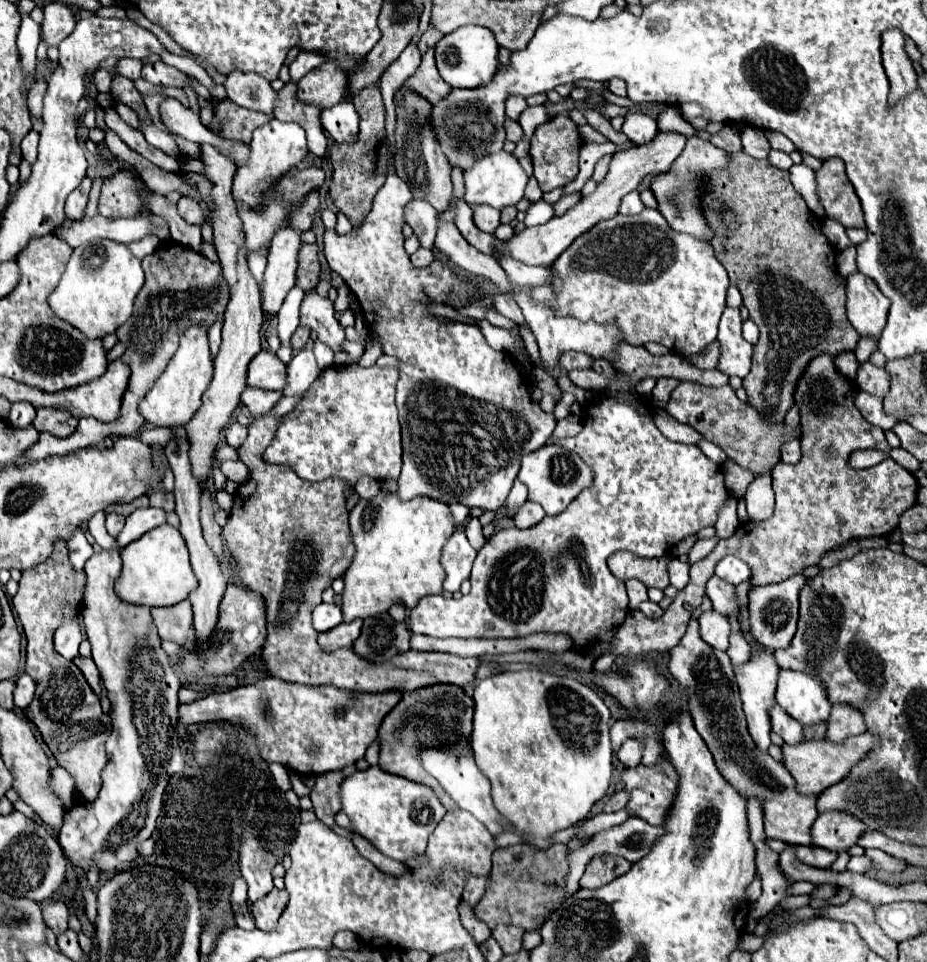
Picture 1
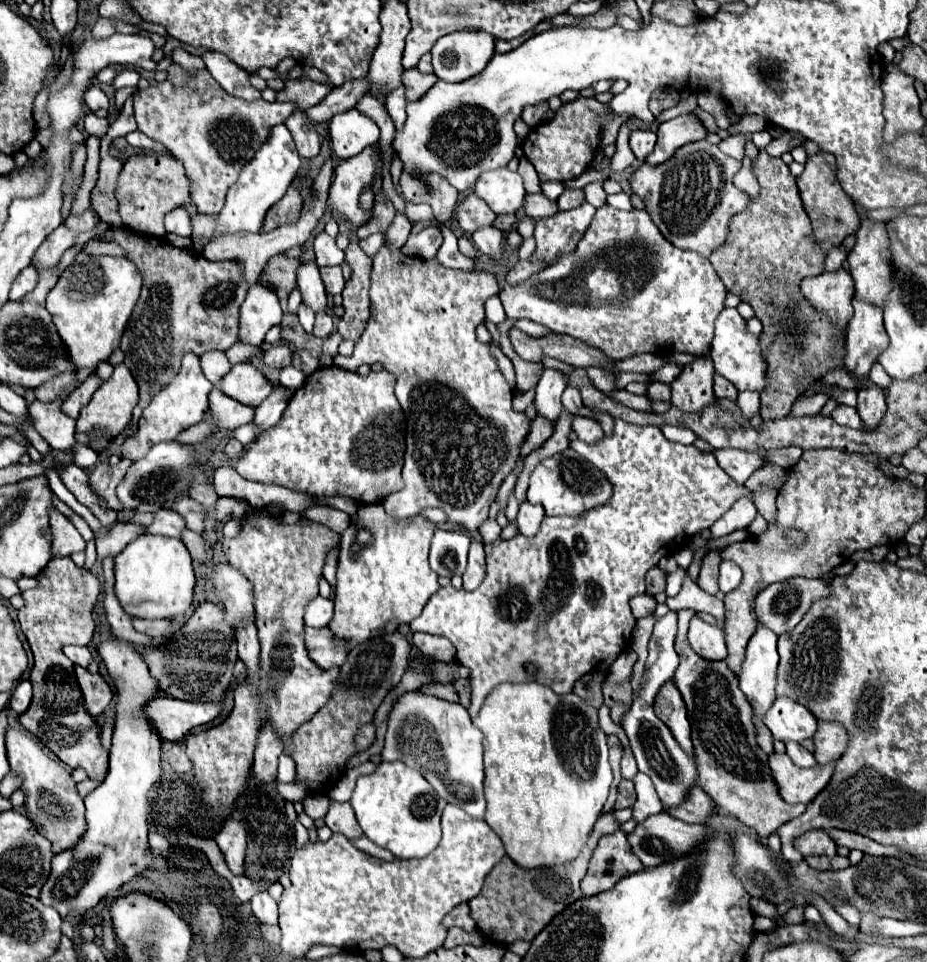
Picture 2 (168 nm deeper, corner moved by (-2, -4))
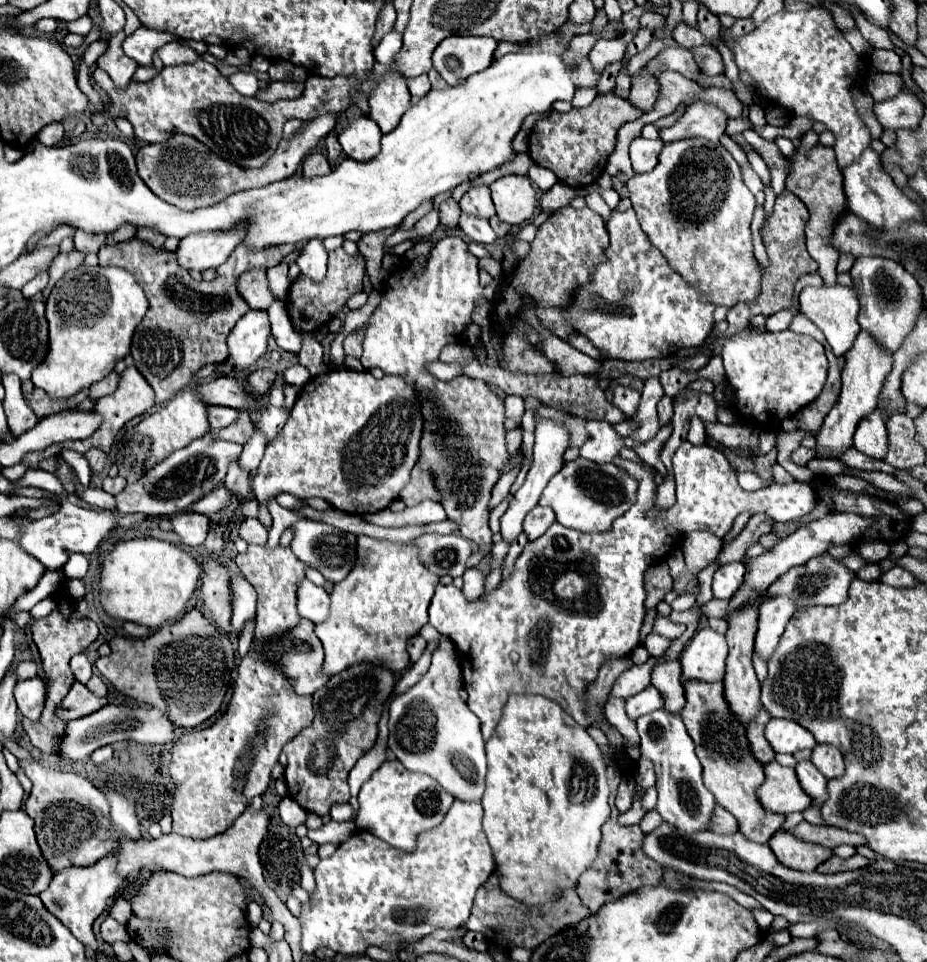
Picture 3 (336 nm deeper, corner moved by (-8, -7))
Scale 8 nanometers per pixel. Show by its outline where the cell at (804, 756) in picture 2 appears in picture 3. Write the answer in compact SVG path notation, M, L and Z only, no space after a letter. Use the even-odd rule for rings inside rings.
M801 760L795 766L797 770L797 778L803 786L803 790L807 790L807 794L813 798L813 806L819 806L825 800L827 794L827 778L815 768L815 764L811 760Z

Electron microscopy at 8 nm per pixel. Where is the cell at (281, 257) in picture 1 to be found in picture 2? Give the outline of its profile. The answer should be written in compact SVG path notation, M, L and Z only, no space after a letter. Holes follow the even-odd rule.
M265 285L251 287L247 299L241 305L238 338L243 343L259 347L267 331L281 323L281 319L283 311L275 291Z

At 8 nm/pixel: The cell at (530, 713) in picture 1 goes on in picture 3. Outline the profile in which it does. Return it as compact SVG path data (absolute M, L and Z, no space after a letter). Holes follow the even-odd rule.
M511 694L501 720L493 732L493 736L487 740L487 788L483 794L483 830L487 834L487 840L493 848L493 856L495 856L495 864L497 864L497 872L501 874L501 888L521 900L521 902L529 902L529 904L541 904L547 902L549 898L555 898L559 890L565 890L569 886L575 886L579 876L583 874L585 868L589 868L589 864L597 858L597 846L601 840L601 826L607 822L611 810L609 810L609 784L607 784L607 764L605 764L605 756L601 752L601 748L597 746L597 742L587 734L587 730L577 724L573 718L569 718L569 714L551 698L539 696L539 694Z

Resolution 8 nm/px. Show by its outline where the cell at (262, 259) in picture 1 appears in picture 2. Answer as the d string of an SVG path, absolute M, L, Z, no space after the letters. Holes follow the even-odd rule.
M283 123L275 125L271 129L269 139L261 145L261 149L255 153L253 161L241 171L237 183L229 189L223 211L219 215L197 213L191 217L191 227L193 227L191 239L193 241L197 239L201 245L207 245L211 239L229 235L229 233L243 233L243 231L259 233L263 227L267 209L285 195L285 191L291 185L291 181L295 179L299 167L301 167L301 157L297 153L297 147L295 147L295 141L293 141L289 129Z

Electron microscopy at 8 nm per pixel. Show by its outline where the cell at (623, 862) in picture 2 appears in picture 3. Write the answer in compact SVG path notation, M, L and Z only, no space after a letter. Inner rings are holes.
M611 764L609 766L611 818L603 826L603 838L601 838L601 844L599 844L597 860L581 874L579 884L577 884L579 896L585 902L585 906L589 906L591 912L597 912L609 900L621 898L621 894L629 894L629 892L633 892L637 888L643 888L643 886L657 886L661 882L661 876L663 876L663 870L657 868L651 858L645 858L645 854L641 850L643 832L639 830L639 826L619 826L617 824L619 812L615 808L615 796L617 796L619 780L621 780L621 770L619 770L617 764Z

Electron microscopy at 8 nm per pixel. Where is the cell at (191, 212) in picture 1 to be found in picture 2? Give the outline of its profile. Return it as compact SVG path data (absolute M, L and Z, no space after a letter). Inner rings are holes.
M175 209L165 215L165 231L189 237L191 235L191 217L185 209Z

